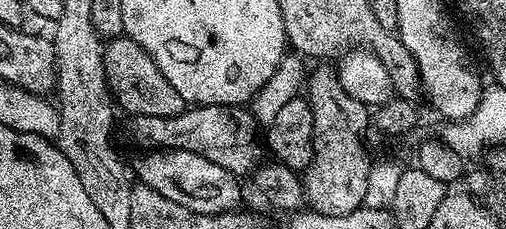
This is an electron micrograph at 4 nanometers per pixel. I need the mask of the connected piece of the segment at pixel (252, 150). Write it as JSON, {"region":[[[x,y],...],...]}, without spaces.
{"region":[[[206,103],[203,105],[192,105],[184,110],[178,117],[150,117],[149,115],[134,115],[131,116],[128,131],[132,134],[132,139],[136,143],[149,143],[147,146],[152,149],[163,149],[166,151],[189,151],[190,153],[198,153],[202,157],[206,157],[208,161],[214,161],[216,165],[222,165],[224,169],[237,175],[237,177],[247,176],[249,173],[256,170],[258,164],[261,162],[260,147],[262,151],[262,143],[256,140],[256,127],[258,128],[257,120],[254,118],[251,110],[244,105],[229,105],[227,103]]]}

